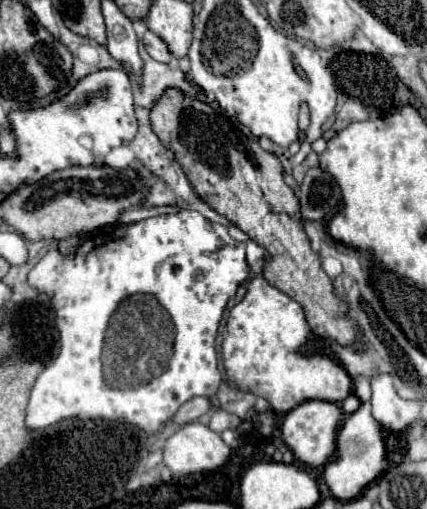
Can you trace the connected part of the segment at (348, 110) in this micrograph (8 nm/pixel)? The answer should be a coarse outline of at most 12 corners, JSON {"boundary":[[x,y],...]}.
{"boundary":[[347,99],[337,113],[333,131],[367,119],[367,109],[357,99]]}

